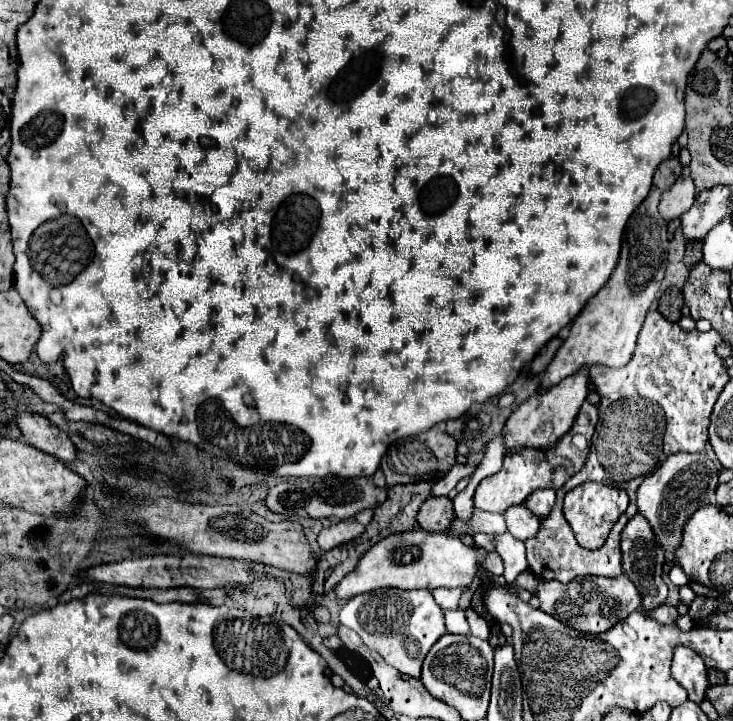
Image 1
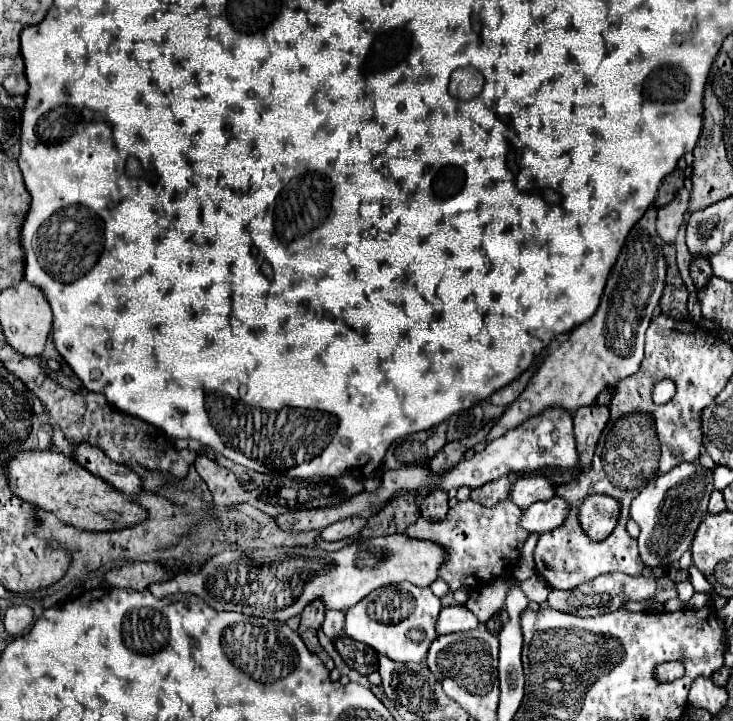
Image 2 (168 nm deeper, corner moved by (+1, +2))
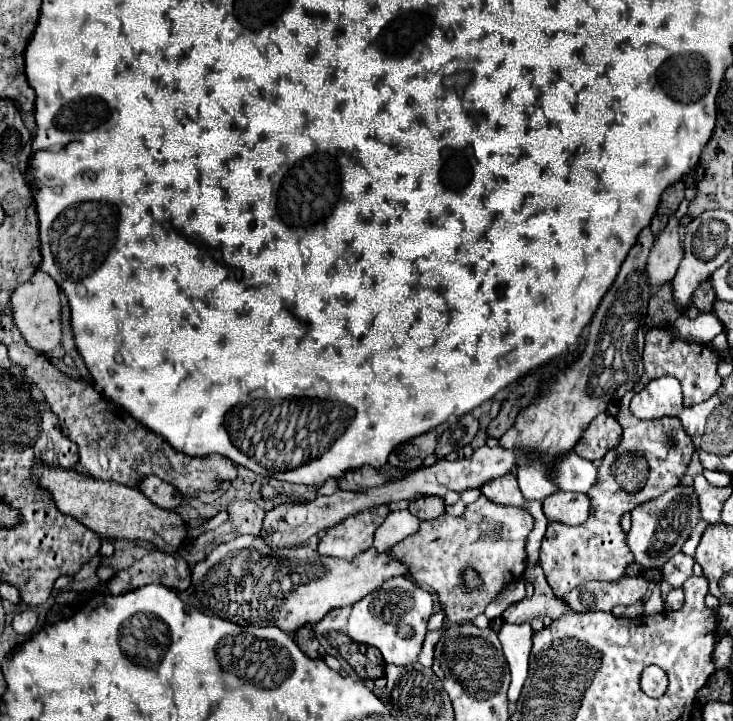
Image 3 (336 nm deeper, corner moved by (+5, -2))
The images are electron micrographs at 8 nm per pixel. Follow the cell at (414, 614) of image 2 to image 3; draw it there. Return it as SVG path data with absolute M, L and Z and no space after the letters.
M396 577L388 579L380 589L354 603L348 619L348 637L356 643L376 647L386 663L410 665L418 661L426 625L432 615L432 595L420 589L414 579Z

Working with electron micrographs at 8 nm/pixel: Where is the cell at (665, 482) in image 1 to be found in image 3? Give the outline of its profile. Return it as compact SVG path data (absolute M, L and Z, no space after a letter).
M676 485L656 499L640 503L630 511L630 515L632 529L628 531L628 547L632 549L636 563L648 569L660 569L668 559L680 553L684 541L698 525L700 521L698 495L694 491L694 485Z

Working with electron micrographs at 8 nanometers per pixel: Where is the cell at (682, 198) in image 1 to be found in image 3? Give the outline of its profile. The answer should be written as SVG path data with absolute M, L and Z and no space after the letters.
M672 215L668 225L660 231L660 235L654 239L654 247L648 257L648 277L652 283L652 289L658 289L660 285L668 283L680 261L682 261L682 247L678 237L678 219Z

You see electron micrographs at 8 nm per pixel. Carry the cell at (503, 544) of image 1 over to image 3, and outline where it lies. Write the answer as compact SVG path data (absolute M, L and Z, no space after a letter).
M504 623L498 631L498 639L502 643L504 657L510 667L510 687L508 687L508 701L516 703L522 691L522 685L528 675L528 655L532 647L532 627L530 623L508 625Z

